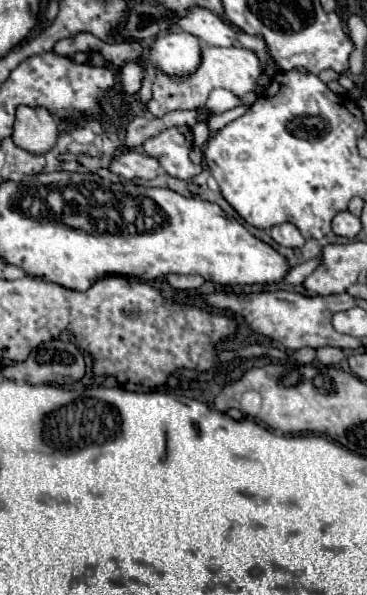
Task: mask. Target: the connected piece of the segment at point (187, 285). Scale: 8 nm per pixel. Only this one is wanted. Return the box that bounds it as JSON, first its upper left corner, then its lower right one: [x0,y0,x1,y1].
[166,275,204,291]

